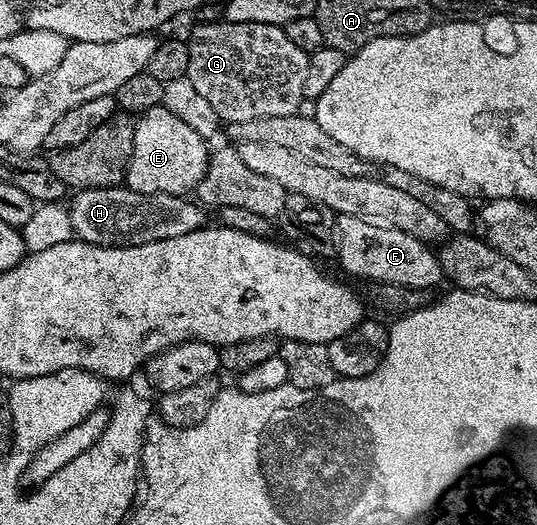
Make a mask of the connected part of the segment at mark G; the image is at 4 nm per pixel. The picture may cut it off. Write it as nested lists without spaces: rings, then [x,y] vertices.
[[[223,19],[212,24],[195,24],[192,29],[188,36],[190,65],[186,78],[210,102],[221,122],[292,116],[301,110],[309,52],[298,48],[284,27]]]

